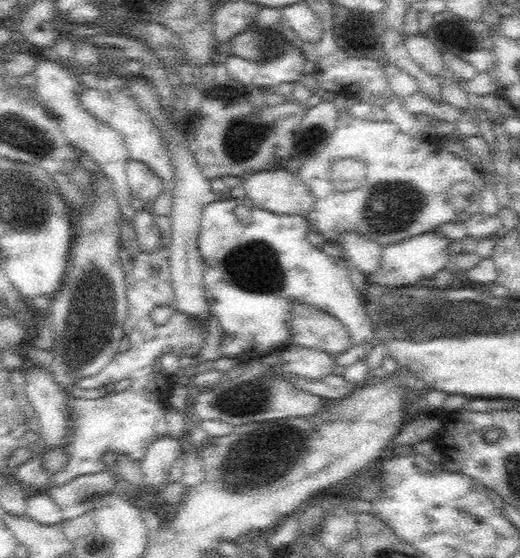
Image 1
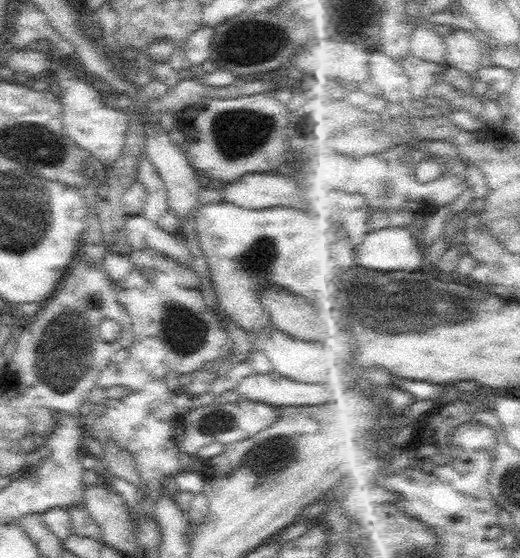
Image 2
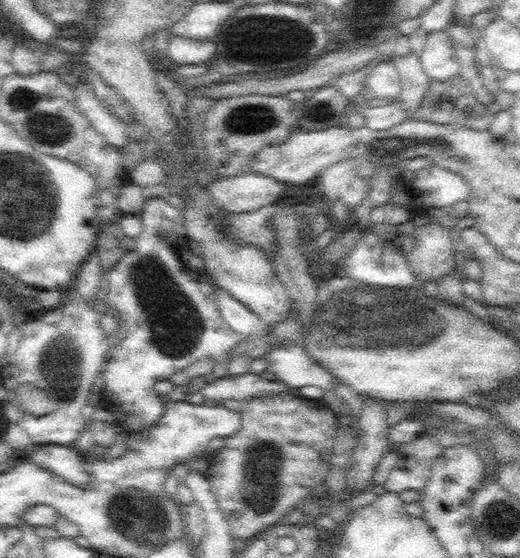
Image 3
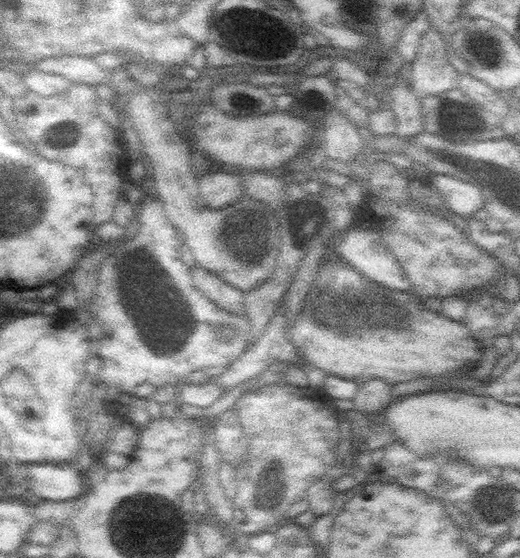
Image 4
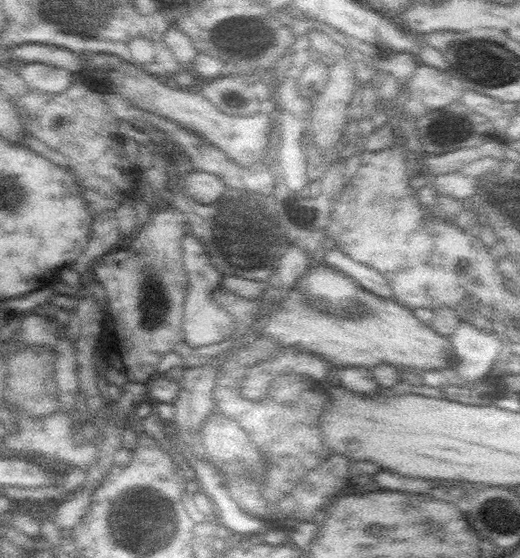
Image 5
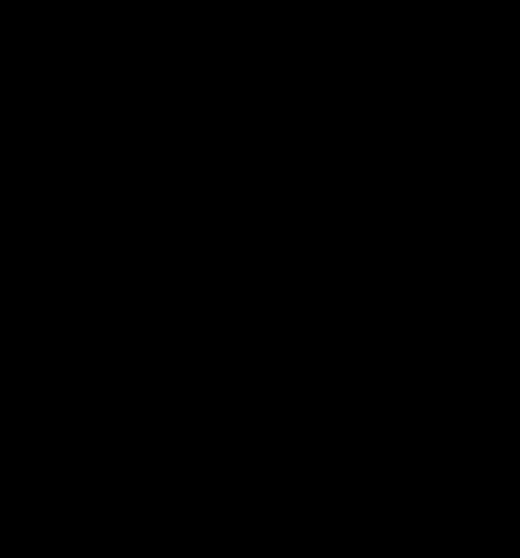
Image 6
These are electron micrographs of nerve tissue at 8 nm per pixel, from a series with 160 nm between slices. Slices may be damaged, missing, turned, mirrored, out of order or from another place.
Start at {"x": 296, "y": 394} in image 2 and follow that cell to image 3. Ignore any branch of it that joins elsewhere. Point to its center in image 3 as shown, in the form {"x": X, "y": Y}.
{"x": 244, "y": 388}

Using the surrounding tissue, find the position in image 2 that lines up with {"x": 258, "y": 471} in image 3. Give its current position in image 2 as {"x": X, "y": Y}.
{"x": 263, "y": 476}

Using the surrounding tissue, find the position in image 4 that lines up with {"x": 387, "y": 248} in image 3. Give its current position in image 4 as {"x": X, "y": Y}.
{"x": 396, "y": 244}

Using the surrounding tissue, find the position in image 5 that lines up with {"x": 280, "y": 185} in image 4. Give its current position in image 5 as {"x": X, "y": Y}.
{"x": 278, "y": 197}

